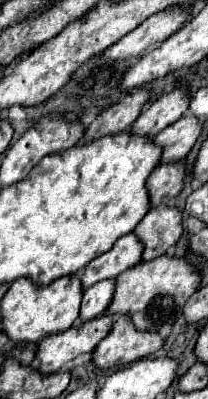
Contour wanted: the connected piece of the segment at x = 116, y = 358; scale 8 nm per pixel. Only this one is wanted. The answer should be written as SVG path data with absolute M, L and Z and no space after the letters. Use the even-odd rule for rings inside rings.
M118 317L108 337L94 349L94 363L100 369L122 367L156 353L162 345L164 337L158 333L138 333L138 329L130 325L130 317Z

